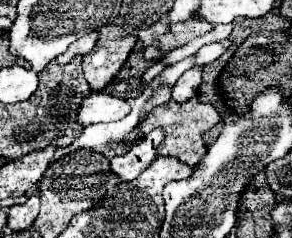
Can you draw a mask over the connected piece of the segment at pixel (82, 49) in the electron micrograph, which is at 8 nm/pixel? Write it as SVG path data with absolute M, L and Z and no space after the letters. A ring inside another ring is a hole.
M93 31L93 33L85 35L85 37L81 37L81 39L77 39L75 43L71 43L69 49L67 49L63 55L59 55L55 61L57 61L59 65L65 65L65 63L69 63L73 57L77 57L77 55L87 55L87 53L91 51L91 47L95 45L95 41L97 41L97 33Z

